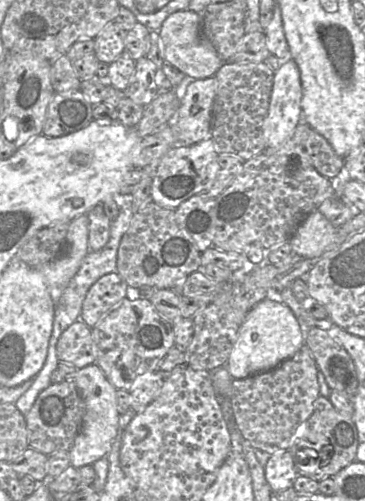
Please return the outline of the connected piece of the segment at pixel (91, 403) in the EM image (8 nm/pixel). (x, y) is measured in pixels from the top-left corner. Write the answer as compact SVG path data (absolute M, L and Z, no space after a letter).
M96 363L78 369L73 381L83 399L84 417L80 431L68 452L70 465L79 469L85 465L92 465L104 456L108 457L118 433L120 413L116 399L117 389Z

